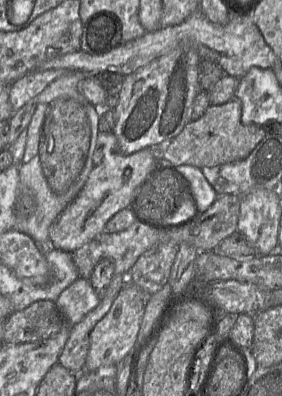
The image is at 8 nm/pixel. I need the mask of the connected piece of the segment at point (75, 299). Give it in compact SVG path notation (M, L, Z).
M78 277L60 293L56 305L67 322L73 325L93 310L100 300L100 295L95 291L89 279Z

